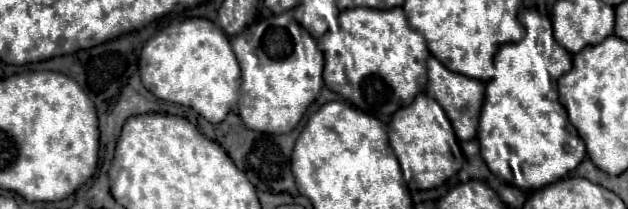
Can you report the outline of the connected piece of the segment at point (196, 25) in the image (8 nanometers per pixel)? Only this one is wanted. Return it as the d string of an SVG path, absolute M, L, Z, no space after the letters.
M206 18L184 20L150 38L140 54L140 78L156 98L190 106L212 124L226 118L240 90L240 66L228 36Z

